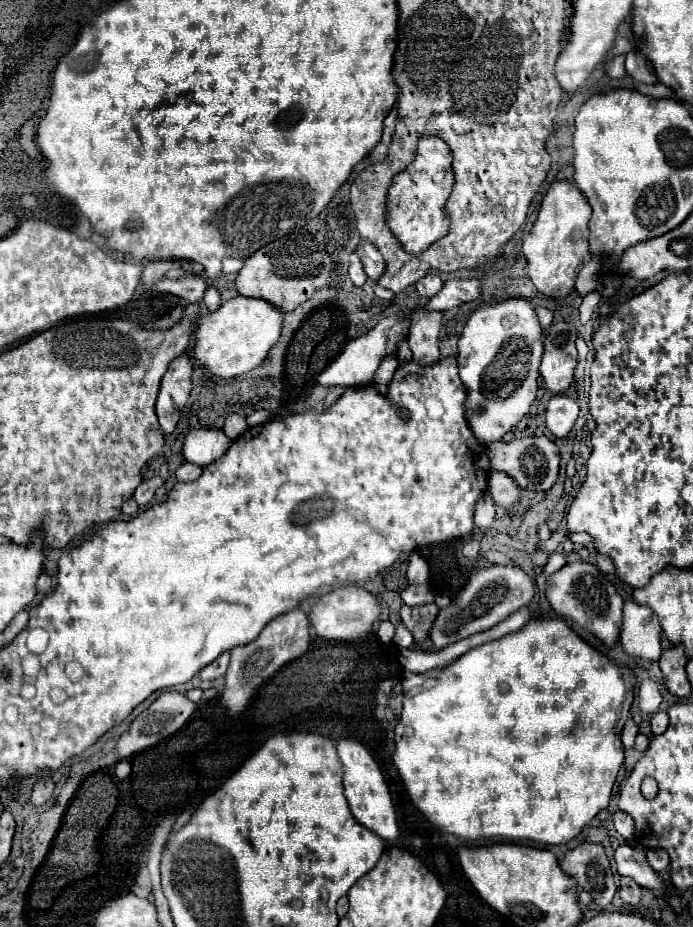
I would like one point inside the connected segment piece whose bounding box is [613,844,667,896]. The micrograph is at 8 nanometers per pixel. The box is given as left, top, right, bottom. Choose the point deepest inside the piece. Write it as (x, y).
(630, 862)

